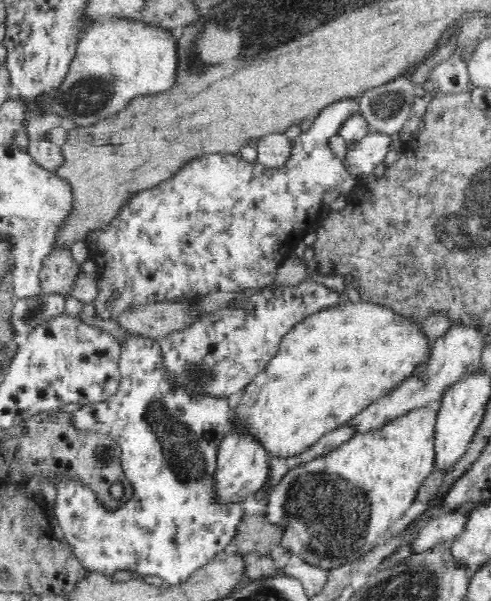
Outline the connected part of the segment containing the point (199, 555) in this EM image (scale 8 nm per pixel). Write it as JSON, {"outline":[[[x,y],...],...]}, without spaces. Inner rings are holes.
{"outline":[[[131,336],[120,344],[120,359],[118,360],[118,368],[121,374],[121,380],[118,386],[118,392],[115,396],[111,396],[109,400],[101,403],[87,404],[83,403],[79,410],[68,412],[68,420],[74,428],[74,432],[79,434],[103,434],[115,439],[119,447],[121,447],[120,465],[122,474],[129,481],[132,493],[130,497],[117,507],[107,507],[105,503],[97,497],[97,493],[93,491],[87,483],[83,483],[83,479],[79,477],[71,477],[71,475],[63,475],[63,473],[54,474],[54,487],[57,489],[55,496],[55,504],[53,504],[53,512],[55,512],[56,520],[64,537],[71,544],[73,554],[78,558],[79,563],[84,566],[87,572],[100,572],[107,576],[113,577],[117,570],[129,570],[132,573],[132,578],[144,578],[147,576],[158,576],[167,584],[179,584],[187,581],[197,570],[206,566],[212,558],[216,557],[219,551],[222,551],[225,546],[229,546],[229,542],[235,536],[235,530],[239,528],[243,516],[245,516],[245,506],[241,501],[221,501],[217,495],[217,454],[220,442],[225,436],[226,431],[230,429],[232,418],[231,400],[227,397],[219,397],[219,395],[211,395],[205,393],[201,389],[193,387],[185,387],[179,385],[177,387],[177,377],[168,370],[163,359],[163,349],[156,339],[145,337]]]}

